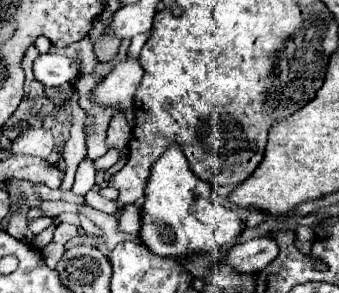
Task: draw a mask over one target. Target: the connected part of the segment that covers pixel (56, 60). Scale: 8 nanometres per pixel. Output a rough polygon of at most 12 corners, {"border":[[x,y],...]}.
{"border":[[40,54],[34,78],[62,86],[76,78],[78,64],[62,54]]}

